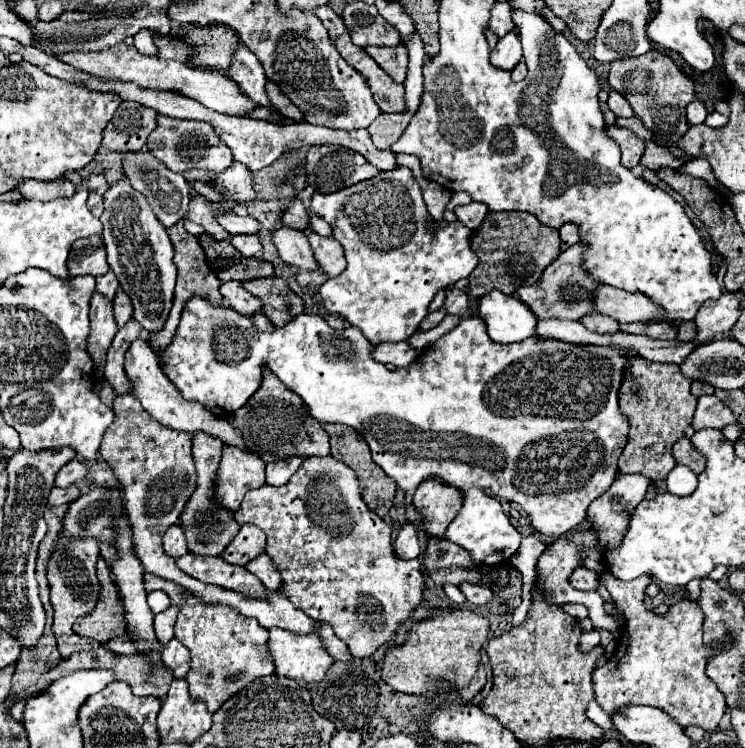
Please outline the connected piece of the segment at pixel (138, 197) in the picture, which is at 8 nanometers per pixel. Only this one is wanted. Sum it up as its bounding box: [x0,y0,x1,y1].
[100,175,176,331]

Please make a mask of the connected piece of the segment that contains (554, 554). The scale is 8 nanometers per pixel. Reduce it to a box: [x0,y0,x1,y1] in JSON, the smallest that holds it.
[536,529,618,637]

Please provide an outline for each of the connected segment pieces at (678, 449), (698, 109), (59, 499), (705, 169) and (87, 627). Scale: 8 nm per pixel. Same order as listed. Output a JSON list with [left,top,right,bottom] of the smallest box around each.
[[672,436,706,475],[686,99,708,125],[48,487,78,507],[676,158,720,189],[74,559,126,647]]

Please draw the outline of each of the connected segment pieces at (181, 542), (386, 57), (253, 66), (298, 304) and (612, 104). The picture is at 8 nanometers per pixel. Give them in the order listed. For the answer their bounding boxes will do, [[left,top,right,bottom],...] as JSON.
[[164,523,188,557],[366,45,408,83],[228,43,272,107],[242,277,304,327],[608,91,634,117]]

